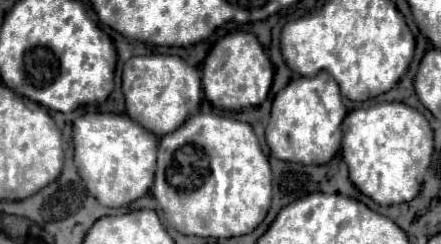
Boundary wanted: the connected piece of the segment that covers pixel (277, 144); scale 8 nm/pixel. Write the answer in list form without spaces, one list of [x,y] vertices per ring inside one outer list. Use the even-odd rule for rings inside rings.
[[[319,72],[313,78],[291,80],[273,100],[271,118],[265,128],[271,154],[285,162],[301,164],[325,164],[341,146],[341,122],[347,114],[339,86],[331,74]]]

